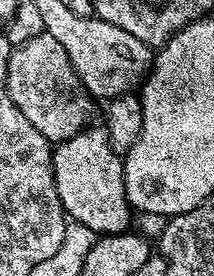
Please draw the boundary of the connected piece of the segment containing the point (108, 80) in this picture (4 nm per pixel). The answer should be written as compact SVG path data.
M96 16L85 22L85 26L48 26L45 33L55 36L55 40L63 44L79 80L97 100L130 93L149 73L155 57L154 51L149 51L149 42L139 40L139 36L131 36L131 32L115 28L115 24L107 24Z

